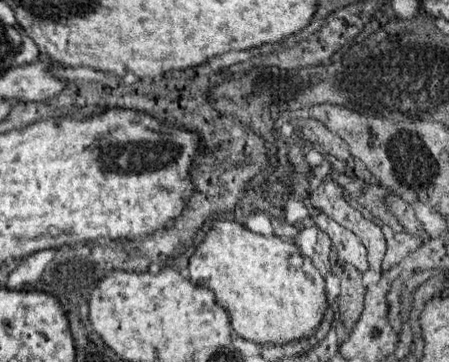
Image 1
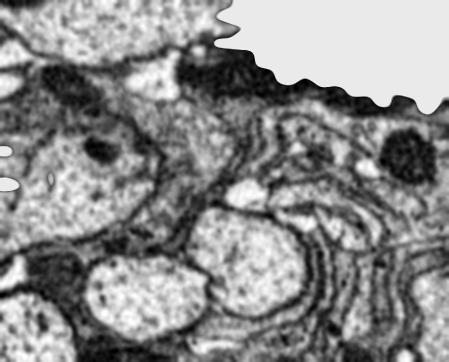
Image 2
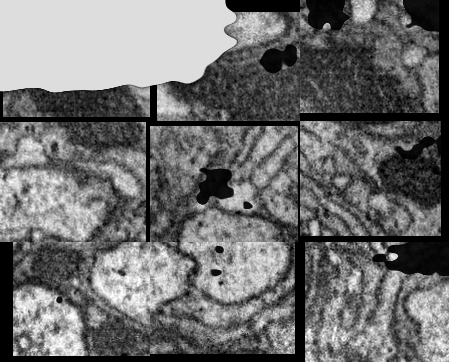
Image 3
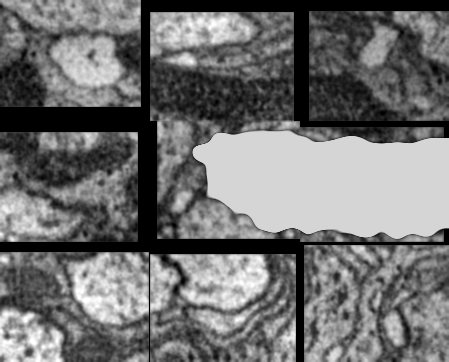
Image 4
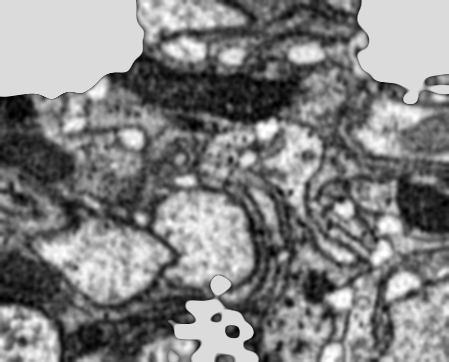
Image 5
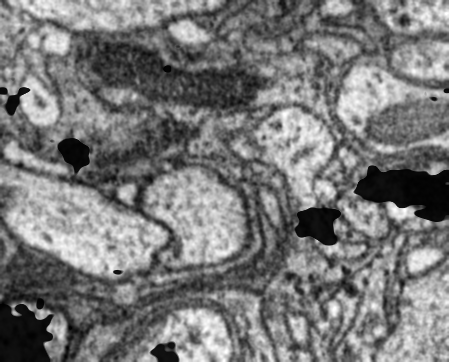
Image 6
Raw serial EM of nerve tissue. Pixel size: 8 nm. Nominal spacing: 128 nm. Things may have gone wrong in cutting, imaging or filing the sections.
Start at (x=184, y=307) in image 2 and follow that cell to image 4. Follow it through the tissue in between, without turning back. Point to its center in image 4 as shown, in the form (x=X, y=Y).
(x=121, y=284)

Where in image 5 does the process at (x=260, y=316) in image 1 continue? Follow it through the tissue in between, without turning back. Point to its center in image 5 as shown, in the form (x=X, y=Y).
(x=210, y=232)

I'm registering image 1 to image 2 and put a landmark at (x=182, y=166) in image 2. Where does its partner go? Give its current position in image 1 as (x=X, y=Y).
(x=183, y=177)

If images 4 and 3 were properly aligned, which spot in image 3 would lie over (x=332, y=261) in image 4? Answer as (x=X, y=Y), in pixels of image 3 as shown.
(x=333, y=256)

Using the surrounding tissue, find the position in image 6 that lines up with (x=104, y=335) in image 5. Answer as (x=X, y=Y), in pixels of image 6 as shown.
(x=121, y=325)

